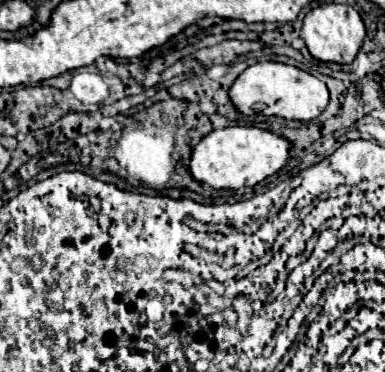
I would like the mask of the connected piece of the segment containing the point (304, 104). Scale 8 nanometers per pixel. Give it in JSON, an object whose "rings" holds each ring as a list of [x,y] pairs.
{"rings":[[[274,61],[250,65],[232,83],[228,95],[236,111],[244,115],[262,113],[266,117],[276,115],[276,117],[294,119],[294,121],[312,121],[328,105],[328,87],[320,79],[316,79],[310,73],[304,73],[298,67],[290,67],[284,63],[274,63]]]}

